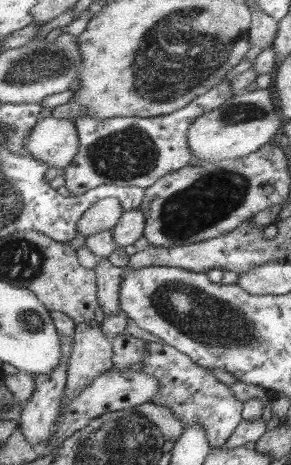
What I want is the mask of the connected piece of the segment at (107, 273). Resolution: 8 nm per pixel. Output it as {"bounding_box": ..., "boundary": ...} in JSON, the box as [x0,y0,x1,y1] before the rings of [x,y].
{"bounding_box":[94,258,124,316],"boundary":[[[102,258],[94,272],[98,276],[98,304],[102,312],[106,316],[120,314],[120,289],[124,268],[112,265],[108,258]]]}

